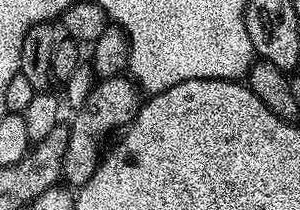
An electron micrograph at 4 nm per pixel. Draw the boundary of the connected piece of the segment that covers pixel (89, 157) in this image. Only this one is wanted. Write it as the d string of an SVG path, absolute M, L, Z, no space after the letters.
M124 74L116 75L110 79L100 80L94 86L93 92L87 97L83 109L72 116L73 124L68 124L68 139L66 141L66 153L61 161L60 178L70 188L79 189L95 173L99 162L97 150L101 147L101 138L108 131L124 129L133 122L137 111L141 108L143 99L139 94L132 78Z

